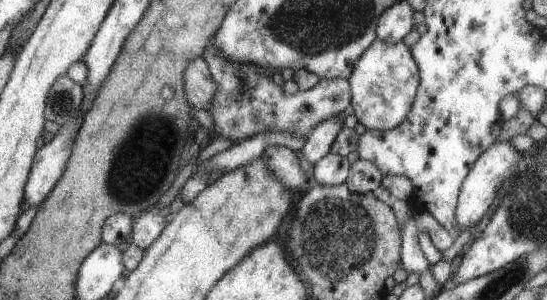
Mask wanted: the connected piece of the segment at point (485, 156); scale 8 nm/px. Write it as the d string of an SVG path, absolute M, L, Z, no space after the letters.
M504 140L489 146L477 158L469 170L468 176L461 182L460 192L457 194L455 219L459 224L459 232L478 223L481 216L488 210L488 206L492 204L492 200L494 200L496 190L500 188L500 184L518 173L516 171L516 162L518 162L520 153L514 149L514 146L509 145L507 140Z

